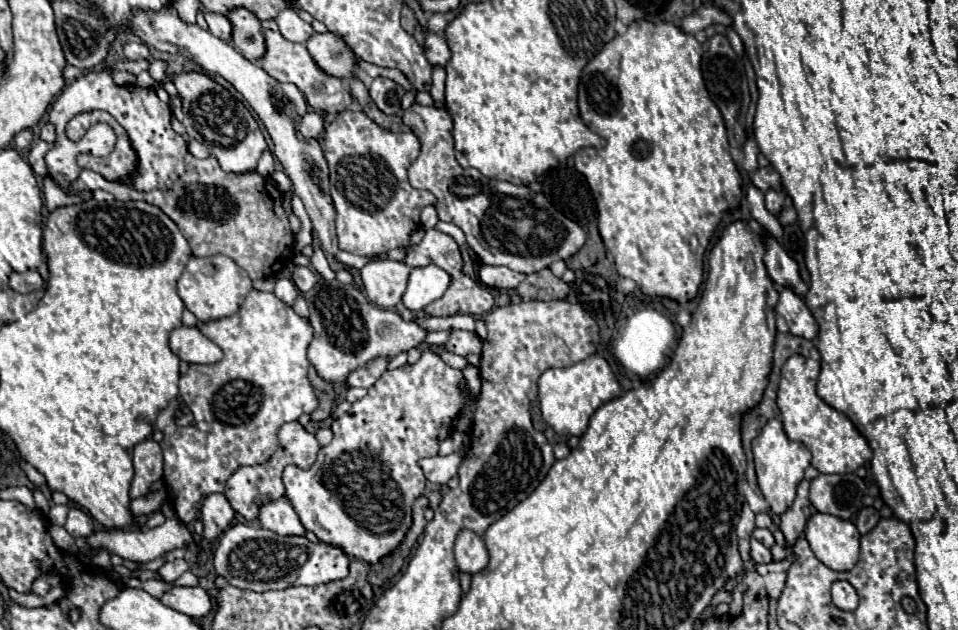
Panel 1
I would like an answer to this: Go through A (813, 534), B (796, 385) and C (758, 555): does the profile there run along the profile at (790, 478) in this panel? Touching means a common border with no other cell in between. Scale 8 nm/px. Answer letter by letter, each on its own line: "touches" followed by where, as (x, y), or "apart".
A: apart
B: touches (795, 440)
C: apart

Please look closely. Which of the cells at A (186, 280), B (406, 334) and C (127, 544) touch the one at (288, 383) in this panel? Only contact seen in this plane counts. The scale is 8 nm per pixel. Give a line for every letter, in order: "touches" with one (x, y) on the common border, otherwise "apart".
A: touches (227, 315)
B: touches (309, 342)
C: touches (181, 523)

